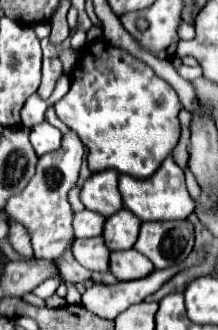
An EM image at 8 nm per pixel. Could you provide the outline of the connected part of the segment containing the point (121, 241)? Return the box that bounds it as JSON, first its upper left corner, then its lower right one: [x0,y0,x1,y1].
[103,209,141,251]

